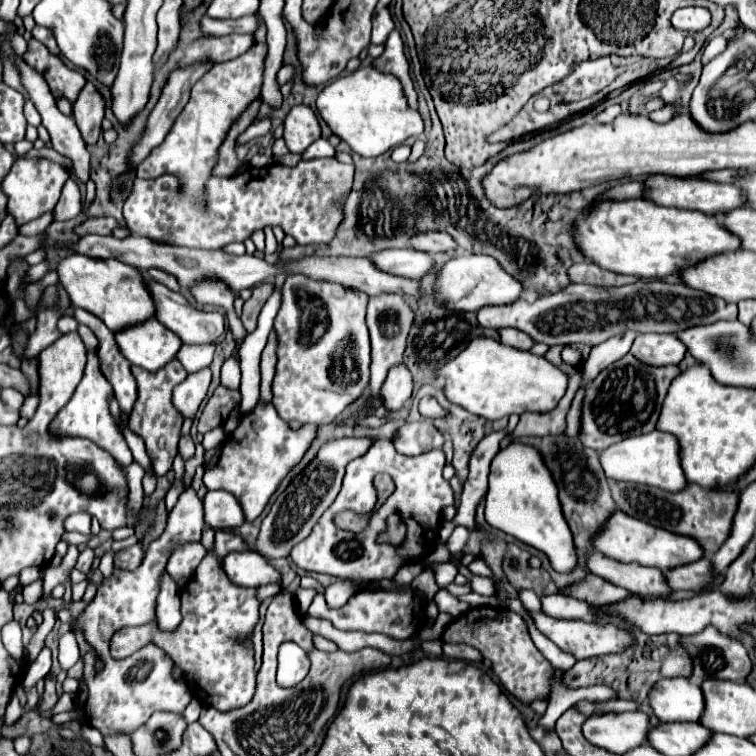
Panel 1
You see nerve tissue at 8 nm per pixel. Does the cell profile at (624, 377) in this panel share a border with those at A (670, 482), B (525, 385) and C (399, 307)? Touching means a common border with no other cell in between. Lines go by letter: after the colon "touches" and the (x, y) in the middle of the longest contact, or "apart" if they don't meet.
A: touches (625, 438)
B: apart
C: apart

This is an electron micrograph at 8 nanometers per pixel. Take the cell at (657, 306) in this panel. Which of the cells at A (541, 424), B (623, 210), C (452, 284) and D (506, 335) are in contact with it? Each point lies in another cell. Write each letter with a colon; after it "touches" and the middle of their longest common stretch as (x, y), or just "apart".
A: touches (556, 345)
B: touches (649, 278)
C: touches (499, 305)
D: touches (520, 330)

